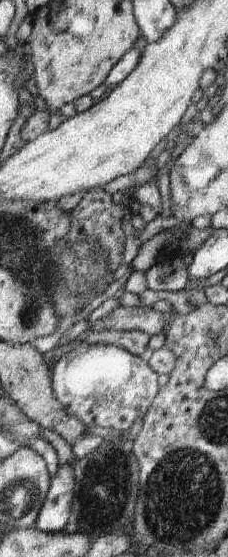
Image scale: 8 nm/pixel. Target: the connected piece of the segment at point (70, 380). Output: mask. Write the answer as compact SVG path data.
M81 343L77 349L64 354L51 371L51 381L55 397L63 405L63 409L72 416L77 417L85 427L109 427L117 431L127 431L147 413L153 399L159 393L160 385L157 383L158 375L147 365L141 356L119 347L117 344Z

